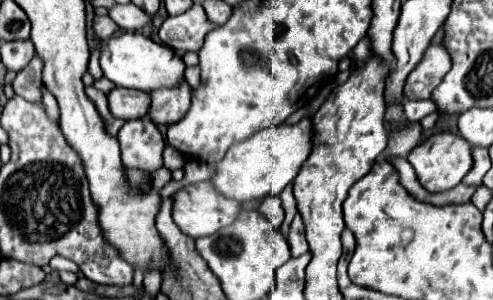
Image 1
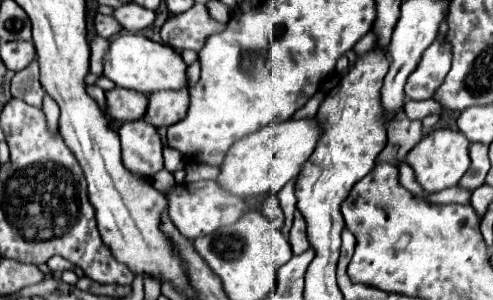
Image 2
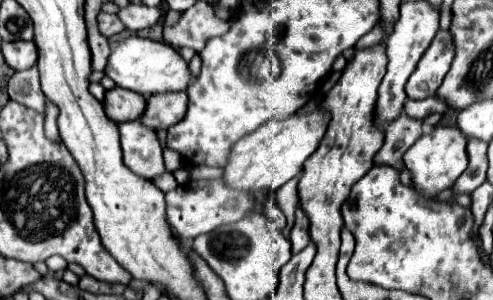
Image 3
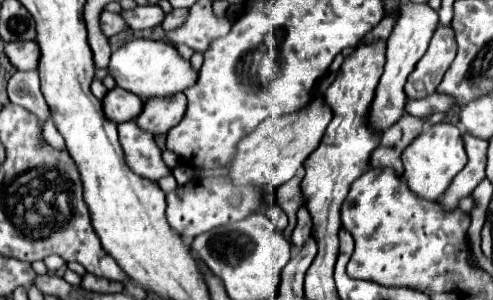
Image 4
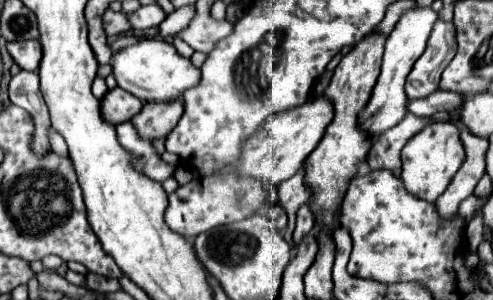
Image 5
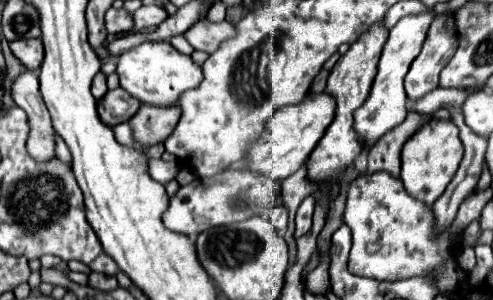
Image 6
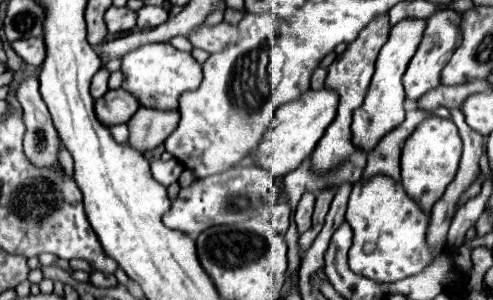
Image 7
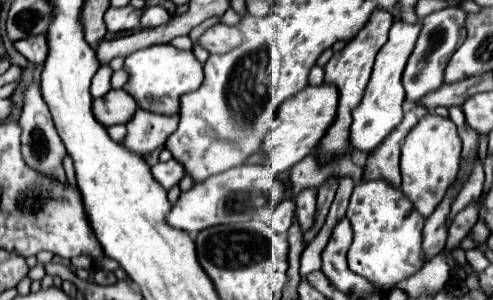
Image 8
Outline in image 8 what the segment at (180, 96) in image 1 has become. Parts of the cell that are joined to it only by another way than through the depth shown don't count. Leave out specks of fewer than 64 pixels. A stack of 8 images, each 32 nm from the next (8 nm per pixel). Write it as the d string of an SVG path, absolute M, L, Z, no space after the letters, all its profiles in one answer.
M136 110L134 118L126 124L128 134L124 138L124 146L138 154L146 156L156 148L164 146L166 138L176 130L178 116L160 116L144 110Z

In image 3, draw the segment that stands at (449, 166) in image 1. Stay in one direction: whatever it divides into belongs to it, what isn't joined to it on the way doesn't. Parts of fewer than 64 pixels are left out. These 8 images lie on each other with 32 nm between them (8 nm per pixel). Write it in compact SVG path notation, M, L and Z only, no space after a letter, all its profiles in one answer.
M434 126L426 130L412 144L412 148L406 150L404 166L410 172L412 188L424 198L436 198L440 192L448 190L454 184L456 176L460 176L460 172L464 172L464 168L468 166L466 136L454 126Z

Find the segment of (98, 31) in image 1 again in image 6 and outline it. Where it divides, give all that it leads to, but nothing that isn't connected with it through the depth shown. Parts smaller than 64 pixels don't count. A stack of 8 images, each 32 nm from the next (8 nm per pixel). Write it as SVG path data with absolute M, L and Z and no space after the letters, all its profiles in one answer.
M110 8L106 12L106 30L108 30L108 34L124 34L124 32L130 32L132 28L134 28L134 18L124 8L120 8L120 10Z

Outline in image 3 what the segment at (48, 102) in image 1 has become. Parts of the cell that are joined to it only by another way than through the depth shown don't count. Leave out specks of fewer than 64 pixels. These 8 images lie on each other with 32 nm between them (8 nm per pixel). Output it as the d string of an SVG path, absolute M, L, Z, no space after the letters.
M50 102L46 104L46 122L44 122L44 134L48 140L56 142L56 144L62 144L62 138L58 134L58 128L56 128L56 106L52 106Z

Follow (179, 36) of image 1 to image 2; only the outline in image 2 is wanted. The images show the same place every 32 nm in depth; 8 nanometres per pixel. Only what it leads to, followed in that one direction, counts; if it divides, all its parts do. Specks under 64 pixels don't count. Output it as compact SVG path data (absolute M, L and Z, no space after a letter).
M194 4L190 10L178 14L172 20L166 20L162 26L164 44L174 50L194 50L200 52L206 38L218 34L226 28L226 24L214 20L206 8L206 4Z

